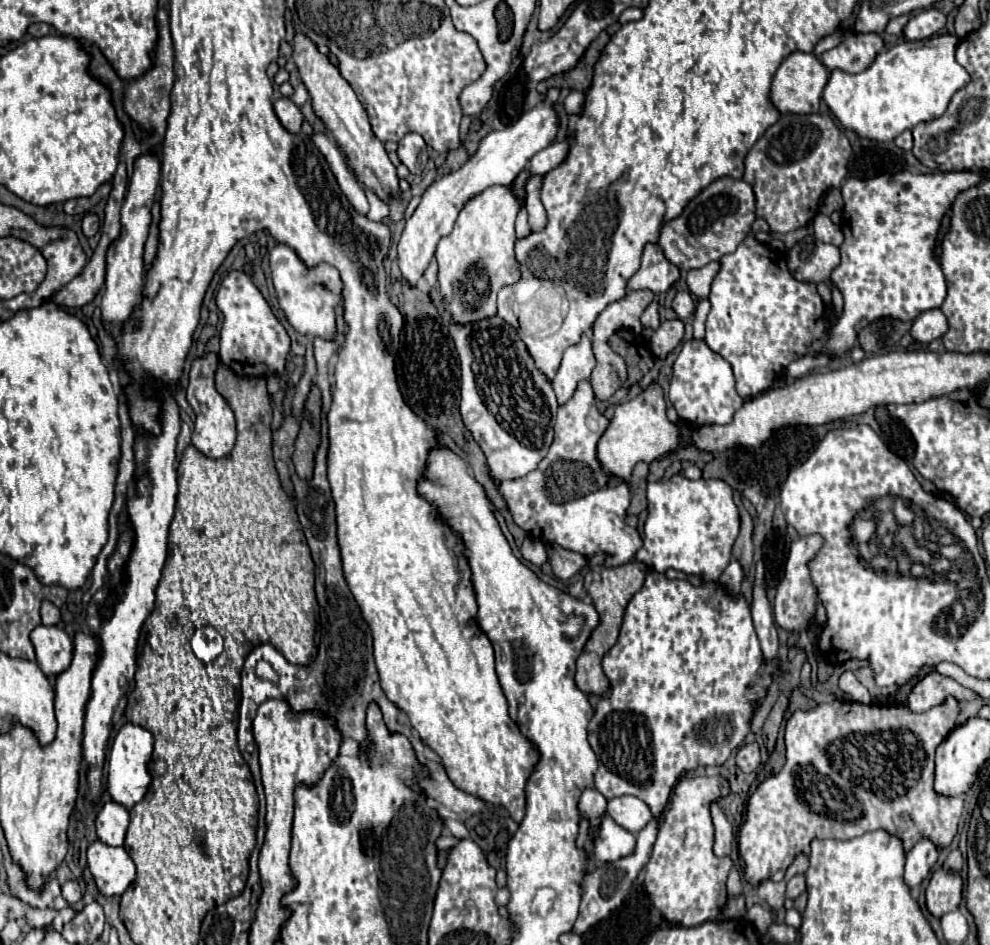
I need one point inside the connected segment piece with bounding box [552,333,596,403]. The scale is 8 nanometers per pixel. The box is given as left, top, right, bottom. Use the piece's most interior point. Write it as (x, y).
(577, 363)

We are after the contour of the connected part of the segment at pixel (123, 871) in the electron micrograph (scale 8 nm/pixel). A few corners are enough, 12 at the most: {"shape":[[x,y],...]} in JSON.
{"shape":[[88,847],[88,867],[104,897],[120,897],[136,867],[124,847]]}

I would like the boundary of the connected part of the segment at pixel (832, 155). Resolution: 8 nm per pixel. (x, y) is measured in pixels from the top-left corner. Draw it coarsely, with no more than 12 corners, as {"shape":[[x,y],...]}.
{"shape":[[782,115],[746,155],[772,233],[808,225],[848,175],[830,115]]}

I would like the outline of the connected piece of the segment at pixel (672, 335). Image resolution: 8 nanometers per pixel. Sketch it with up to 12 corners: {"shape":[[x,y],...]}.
{"shape":[[680,319],[664,321],[658,329],[642,329],[658,359],[682,341]]}

